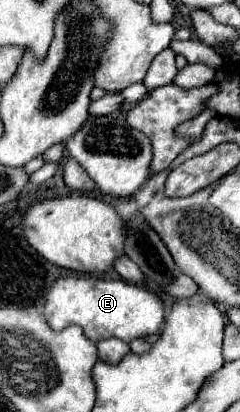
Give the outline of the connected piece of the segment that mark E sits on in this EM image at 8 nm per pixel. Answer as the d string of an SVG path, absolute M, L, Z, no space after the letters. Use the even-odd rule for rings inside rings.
M88 275L86 277L60 277L46 291L44 317L54 331L60 331L68 325L80 325L84 329L84 335L94 343L98 343L102 339L110 339L110 337L116 337L122 341L132 341L142 335L158 333L158 329L164 321L164 305L156 293L152 293L140 285L128 283L124 279L100 279L100 277L88 277Z

